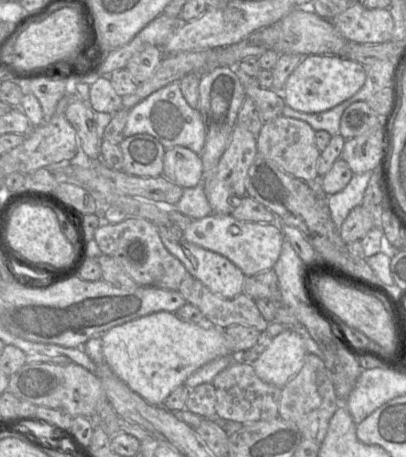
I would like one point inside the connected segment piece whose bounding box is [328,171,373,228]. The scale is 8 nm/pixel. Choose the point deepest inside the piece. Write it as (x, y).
(340, 204)

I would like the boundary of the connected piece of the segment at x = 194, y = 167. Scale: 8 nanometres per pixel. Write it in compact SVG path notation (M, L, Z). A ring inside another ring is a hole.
M183 146L166 149L163 175L182 188L195 187L204 180L201 156Z

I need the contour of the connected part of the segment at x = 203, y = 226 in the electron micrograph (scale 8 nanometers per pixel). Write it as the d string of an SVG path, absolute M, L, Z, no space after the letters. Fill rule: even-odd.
M212 213L193 220L183 231L183 238L193 244L221 254L233 262L245 276L273 269L282 249L284 235L277 220L272 223L239 221L231 214Z

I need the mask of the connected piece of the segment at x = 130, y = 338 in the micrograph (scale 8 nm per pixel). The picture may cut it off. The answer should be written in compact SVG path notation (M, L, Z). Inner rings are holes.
M159 311L115 326L101 335L104 361L131 390L153 405L163 405L168 395L198 368L230 353L225 328L180 320L175 313Z

